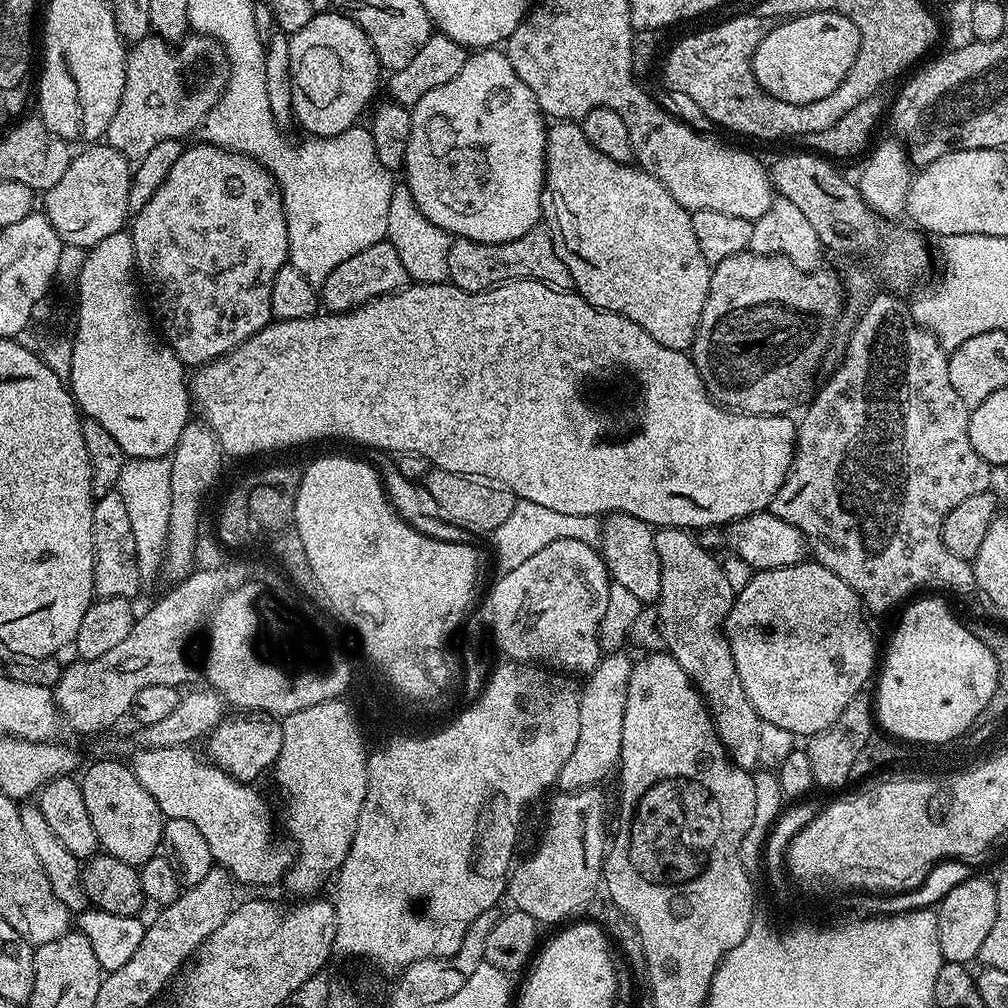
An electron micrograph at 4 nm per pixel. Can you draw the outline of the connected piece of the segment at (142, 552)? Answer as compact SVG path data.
M125 459L122 474L118 478L115 491L122 494L122 502L126 502L126 511L130 513L130 527L134 533L134 550L138 554L138 574L141 581L161 579L166 550L166 534L170 530L170 466L171 459L133 460Z

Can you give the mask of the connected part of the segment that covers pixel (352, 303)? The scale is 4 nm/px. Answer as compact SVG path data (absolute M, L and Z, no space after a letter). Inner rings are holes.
M385 238L374 242L374 246L366 246L366 250L358 250L354 258L346 258L346 262L334 266L334 270L330 270L330 278L319 285L319 303L328 314L352 312L374 298L391 296L393 292L407 288L409 283L406 266L402 266L402 258L398 258L398 250L394 250L392 243Z

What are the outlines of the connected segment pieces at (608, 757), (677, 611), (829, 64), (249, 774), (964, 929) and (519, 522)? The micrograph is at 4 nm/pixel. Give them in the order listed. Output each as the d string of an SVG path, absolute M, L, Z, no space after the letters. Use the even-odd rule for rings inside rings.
M615 651L611 654L601 655L598 666L587 677L588 680L579 689L580 709L578 710L578 743L570 758L566 758L566 766L560 771L559 787L565 792L573 792L579 788L590 788L599 785L599 780L604 780L608 775L617 771L622 750L622 714L626 714L626 690L630 682L630 670L633 666L631 659L623 656L623 651Z
M662 528L656 532L654 546L658 550L658 562L662 570L662 590L658 601L660 637L664 640L665 649L686 670L704 705L712 718L712 725L727 750L728 757L740 768L755 769L760 760L760 715L750 706L750 698L746 698L746 690L742 690L742 682L738 678L738 670L734 670L734 658L728 645L728 637L724 634L724 624L728 620L728 611L732 609L734 593L727 582L723 563L715 560L698 541L691 531L683 528Z
M806 12L791 18L784 18L775 26L765 31L758 50L752 55L752 73L764 92L774 98L791 104L809 104L818 102L818 98L826 98L838 90L842 78L850 74L850 66L854 66L854 58L858 58L860 35L858 26L837 12Z
M232 714L209 732L207 742L207 759L223 772L229 772L235 780L256 782L267 768L269 771L275 765L278 754L282 754L282 723L267 714Z
M973 874L968 881L955 886L954 890L946 894L939 902L936 917L938 918L938 942L944 955L945 961L949 964L971 965L971 960L975 961L982 950L982 942L986 942L986 937L990 935L990 930L994 927L994 918L998 914L998 898L996 897L996 886L991 879Z
M517 499L514 511L506 517L506 522L498 526L490 534L490 540L496 547L496 564L501 573L514 570L514 566L522 566L526 558L538 554L542 546L550 546L550 542L558 542L562 538L575 536L583 538L593 546L600 543L602 520L599 516L583 516L582 514L562 514L559 510L549 510L547 506L538 506L538 502L526 502Z

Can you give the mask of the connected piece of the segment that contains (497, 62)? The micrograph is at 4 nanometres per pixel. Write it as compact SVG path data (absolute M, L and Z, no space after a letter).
M499 47L486 48L473 51L468 57L466 66L462 66L462 70L458 70L458 74L454 74L454 78L450 78L446 86L438 86L438 90L430 90L430 94L426 94L426 98L419 100L412 108L412 129L410 130L410 142L406 146L406 162L402 169L402 176L408 185L410 194L414 194L414 202L418 202L418 210L422 210L422 214L426 214L426 218L430 218L434 226L462 240L473 240L479 244L505 244L522 238L522 234L526 234L531 228L541 223L540 203L544 193L544 151L547 148L546 120L534 94L530 94L530 86L526 86L526 82L522 82L522 78L514 74L514 66L510 66L507 51Z

